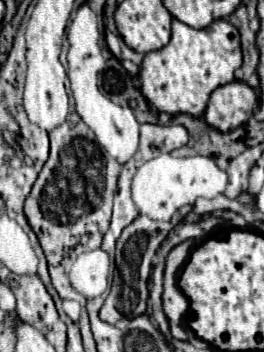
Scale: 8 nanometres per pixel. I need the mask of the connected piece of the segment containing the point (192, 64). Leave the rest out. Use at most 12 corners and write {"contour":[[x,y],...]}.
{"contour":[[226,19],[172,21],[144,55],[142,95],[168,115],[200,117],[242,65]]}

